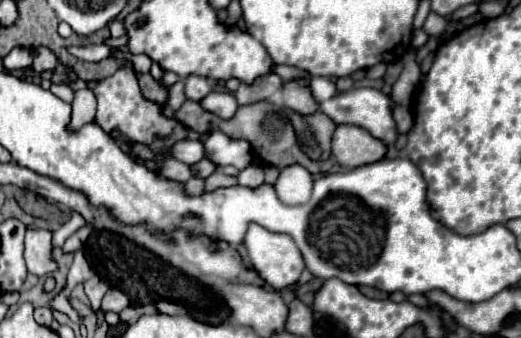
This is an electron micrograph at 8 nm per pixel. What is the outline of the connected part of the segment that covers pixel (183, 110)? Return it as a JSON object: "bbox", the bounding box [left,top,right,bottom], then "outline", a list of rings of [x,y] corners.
{"bbox":[179,100,213,132],"outline":[[[187,100],[181,108],[179,108],[179,118],[191,128],[191,130],[197,130],[197,132],[207,132],[211,130],[211,122],[213,122],[213,114],[203,110],[199,102],[191,102]]]}

